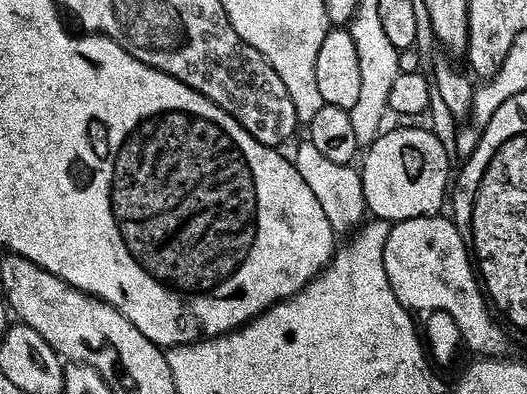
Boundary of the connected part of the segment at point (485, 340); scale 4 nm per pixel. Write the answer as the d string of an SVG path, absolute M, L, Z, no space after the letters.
M447 215L419 216L391 225L388 241L384 244L384 270L404 309L418 318L426 317L424 308L447 309L457 323L461 341L469 344L475 355L487 358L498 348L507 348L508 338L502 328L494 329L484 320L480 296L476 296L472 276L468 276L467 253L460 231Z

